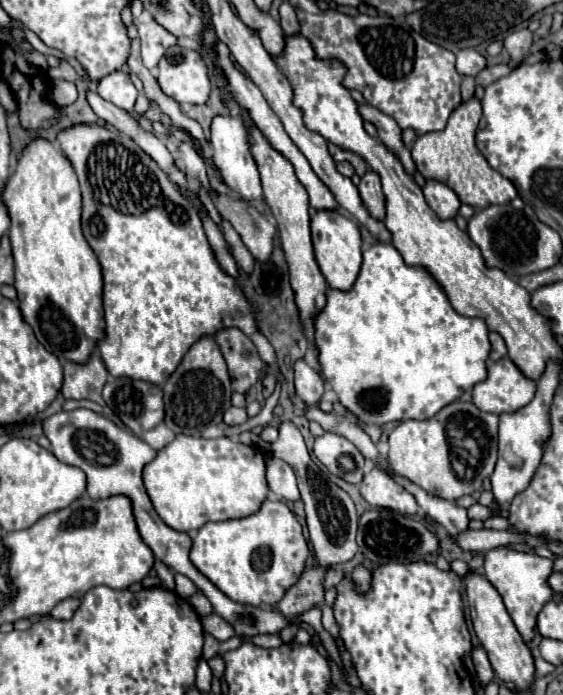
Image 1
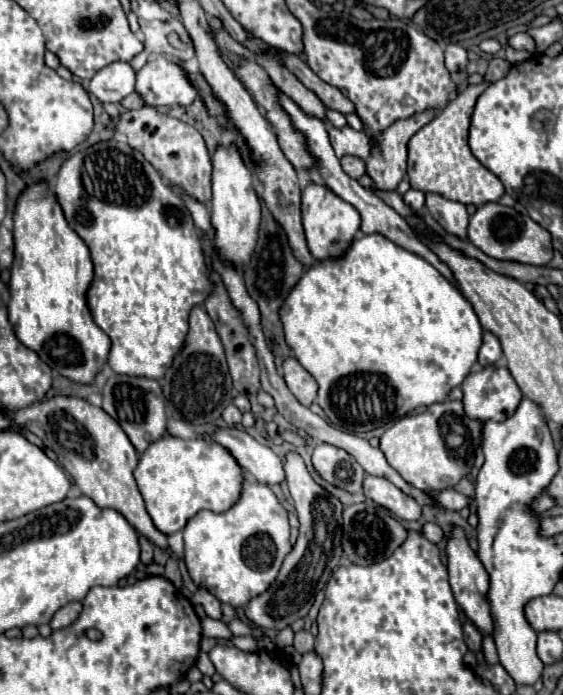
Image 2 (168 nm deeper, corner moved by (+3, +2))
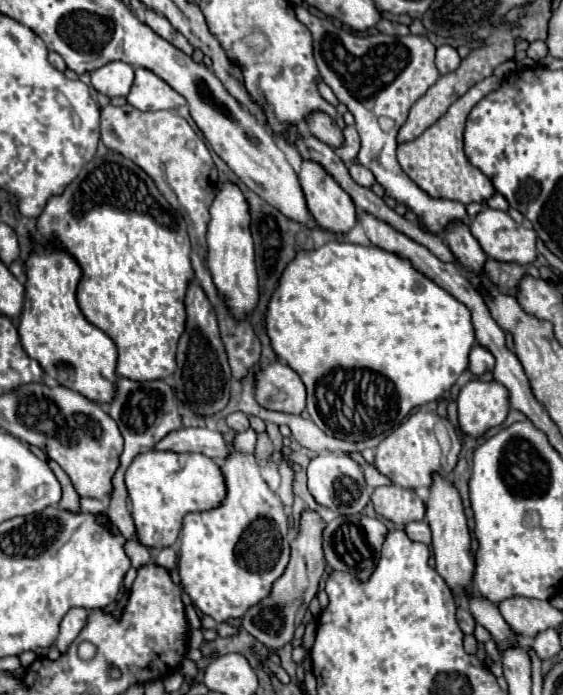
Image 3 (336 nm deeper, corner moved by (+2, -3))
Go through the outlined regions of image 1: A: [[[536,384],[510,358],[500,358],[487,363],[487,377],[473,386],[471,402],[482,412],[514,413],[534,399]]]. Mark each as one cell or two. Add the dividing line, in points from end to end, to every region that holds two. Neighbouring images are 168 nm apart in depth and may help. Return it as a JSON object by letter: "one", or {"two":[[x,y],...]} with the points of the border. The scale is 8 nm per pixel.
{"A":"one"}

